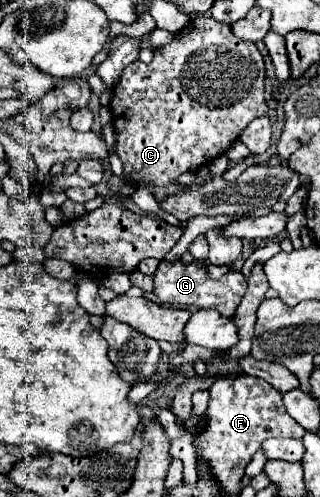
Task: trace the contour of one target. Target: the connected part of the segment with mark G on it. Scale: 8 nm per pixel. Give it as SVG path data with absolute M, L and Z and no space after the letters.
M181 260L175 262L161 262L155 272L155 288L153 294L159 298L161 304L171 304L177 308L217 308L223 316L231 318L235 314L235 308L239 306L245 290L247 290L247 278L239 270L229 270L223 278L213 280L207 272L207 266L201 262L183 264Z

